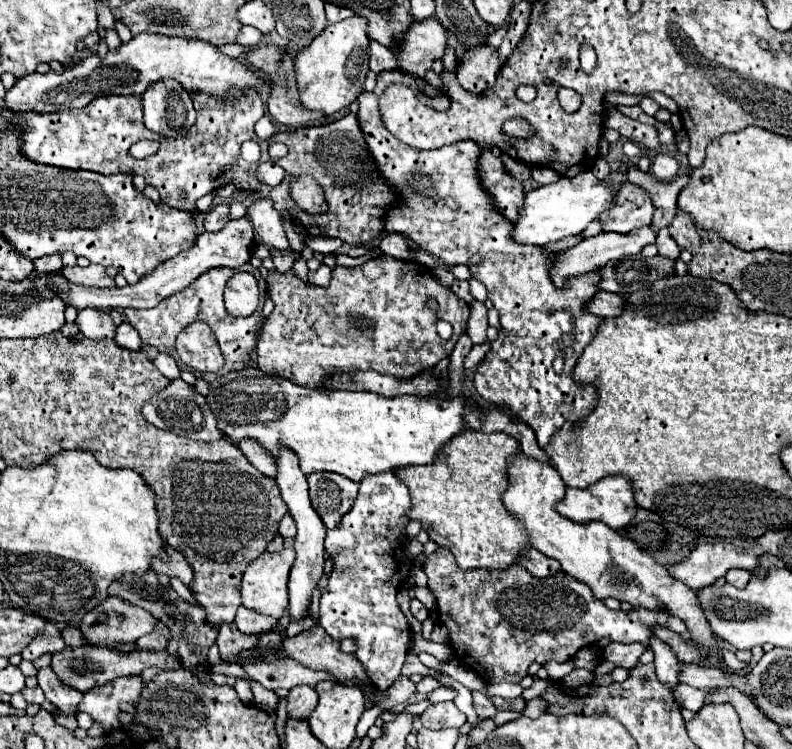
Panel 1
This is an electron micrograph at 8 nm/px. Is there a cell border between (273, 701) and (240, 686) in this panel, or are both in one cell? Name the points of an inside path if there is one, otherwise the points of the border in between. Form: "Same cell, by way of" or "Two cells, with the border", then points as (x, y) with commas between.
Two cells, with the border (248, 680), (249, 684), (251, 685), (253, 694), (255, 696), (254, 705)

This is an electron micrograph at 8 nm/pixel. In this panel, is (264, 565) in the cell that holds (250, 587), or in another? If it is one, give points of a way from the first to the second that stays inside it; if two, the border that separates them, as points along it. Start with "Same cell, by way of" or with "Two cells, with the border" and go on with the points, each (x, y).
Same cell, by way of (254, 587)

